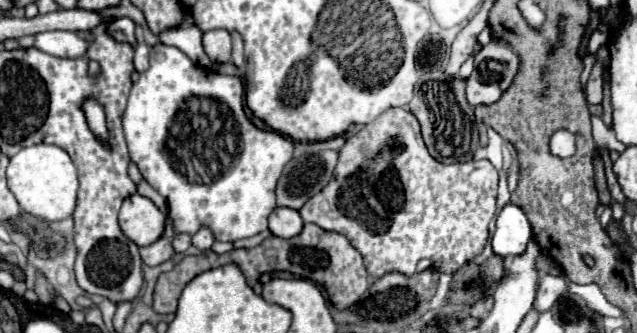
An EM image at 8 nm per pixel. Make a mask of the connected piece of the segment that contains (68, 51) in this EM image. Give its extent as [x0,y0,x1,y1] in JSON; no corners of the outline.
[34,30,88,58]

